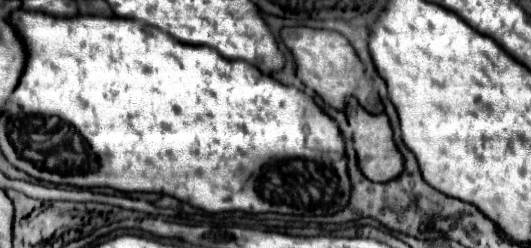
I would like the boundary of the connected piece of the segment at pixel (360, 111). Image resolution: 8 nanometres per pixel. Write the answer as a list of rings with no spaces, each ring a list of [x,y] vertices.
[[[348,98],[346,116],[348,116],[348,124],[354,134],[354,146],[356,146],[360,168],[362,168],[364,176],[372,182],[388,182],[388,180],[394,180],[396,176],[400,176],[400,172],[404,170],[404,156],[400,154],[400,150],[394,142],[390,118],[386,114],[370,114],[354,98]]]

